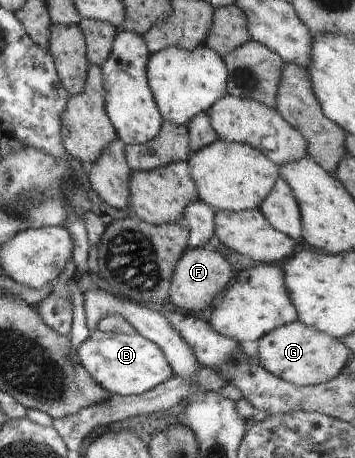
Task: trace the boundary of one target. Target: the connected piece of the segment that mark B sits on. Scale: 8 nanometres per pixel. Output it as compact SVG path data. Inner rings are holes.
M97 329L80 345L77 356L93 381L113 395L141 395L174 376L159 346L139 333L107 333Z

